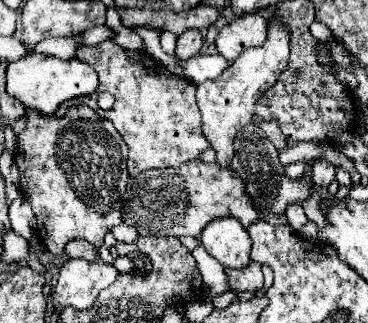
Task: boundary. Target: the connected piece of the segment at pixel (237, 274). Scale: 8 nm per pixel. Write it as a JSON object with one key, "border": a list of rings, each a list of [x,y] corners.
{"border":[[[252,261],[244,269],[226,269],[226,275],[228,275],[230,289],[236,291],[236,293],[240,293],[240,291],[258,291],[264,285],[262,269],[260,269],[260,263],[256,263],[256,261]]]}

